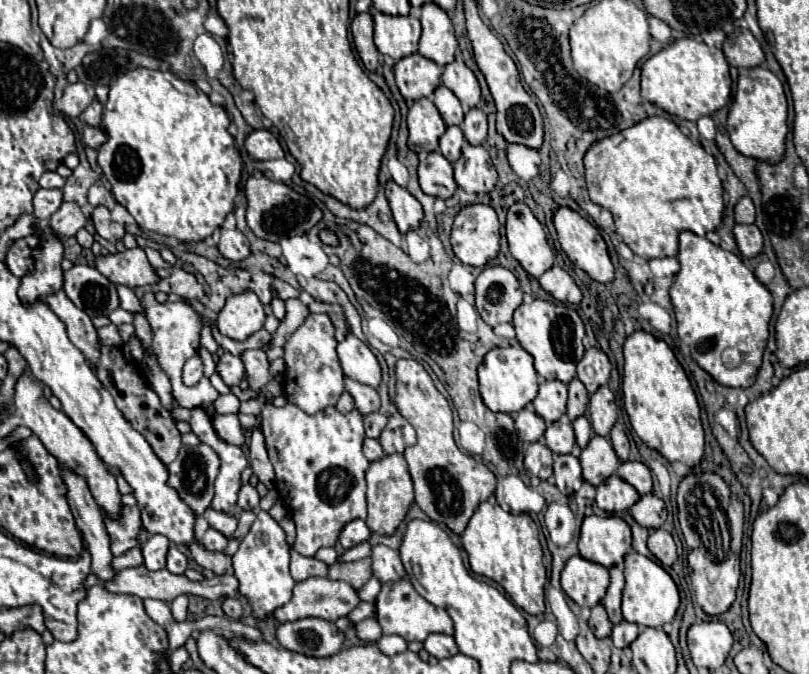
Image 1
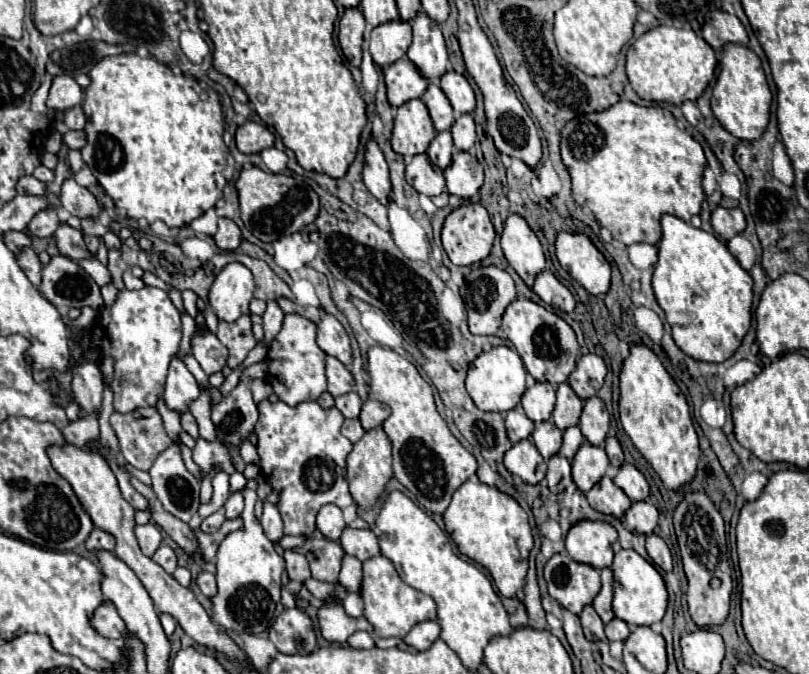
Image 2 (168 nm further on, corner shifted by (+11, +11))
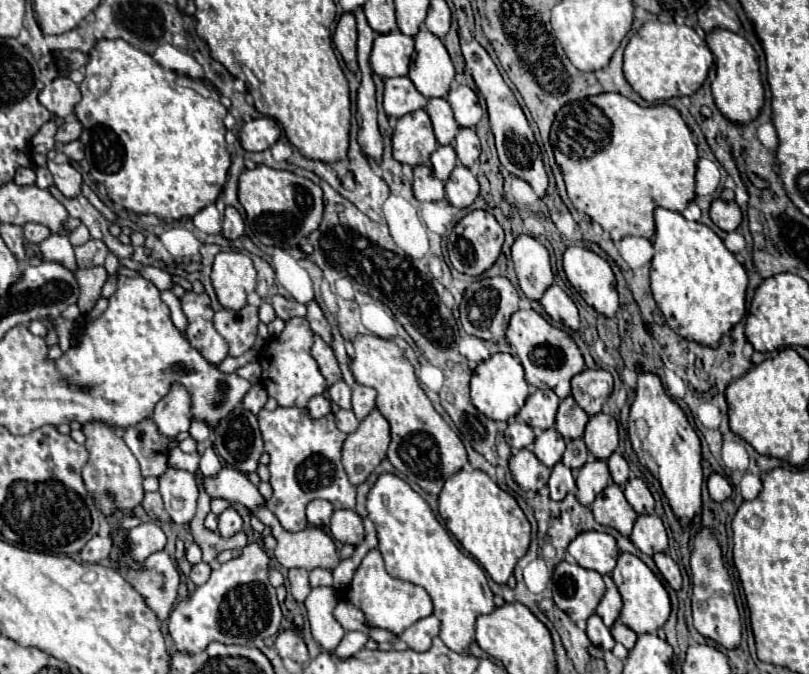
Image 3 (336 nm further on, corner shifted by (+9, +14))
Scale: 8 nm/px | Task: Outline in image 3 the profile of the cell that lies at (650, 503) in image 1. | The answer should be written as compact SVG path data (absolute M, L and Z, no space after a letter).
M641 514L635 520L635 526L629 538L641 552L649 556L653 556L655 552L667 550L667 532L661 518L655 514Z

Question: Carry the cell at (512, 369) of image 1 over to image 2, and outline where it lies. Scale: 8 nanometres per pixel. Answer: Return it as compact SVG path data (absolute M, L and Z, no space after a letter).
M493 347L487 353L481 353L471 365L467 373L467 393L471 395L473 403L481 411L497 411L507 413L509 409L515 409L521 401L521 395L525 393L525 367L515 349L509 347Z

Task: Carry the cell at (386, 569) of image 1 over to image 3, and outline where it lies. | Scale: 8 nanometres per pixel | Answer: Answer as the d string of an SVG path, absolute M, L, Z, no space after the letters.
M335 510L331 518L331 534L341 544L359 546L365 540L363 522L353 510Z

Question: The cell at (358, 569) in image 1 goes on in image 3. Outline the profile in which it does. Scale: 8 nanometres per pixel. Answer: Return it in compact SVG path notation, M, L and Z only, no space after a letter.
M259 508L251 514L255 514L263 524L273 528L273 536L277 540L275 556L285 568L325 568L333 572L333 568L339 564L335 540L321 528L307 526L307 530L291 534L279 526L277 518L267 508Z

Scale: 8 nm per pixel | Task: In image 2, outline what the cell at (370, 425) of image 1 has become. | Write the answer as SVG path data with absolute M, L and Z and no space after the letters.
M353 391L353 393L345 393L345 395L339 395L335 397L335 407L347 417L359 417L359 411L361 411L361 399L359 395Z

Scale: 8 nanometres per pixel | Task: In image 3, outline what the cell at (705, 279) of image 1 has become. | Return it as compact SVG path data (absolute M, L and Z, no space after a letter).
M655 208L655 256L651 262L651 294L667 324L681 338L703 346L719 346L719 340L745 316L747 272L729 252L723 240L705 224L689 222L679 212Z

